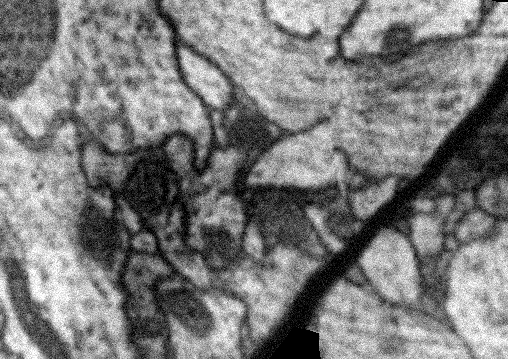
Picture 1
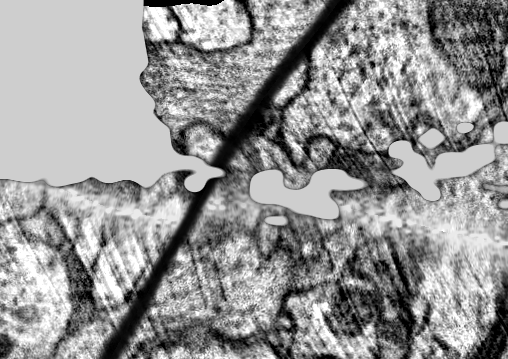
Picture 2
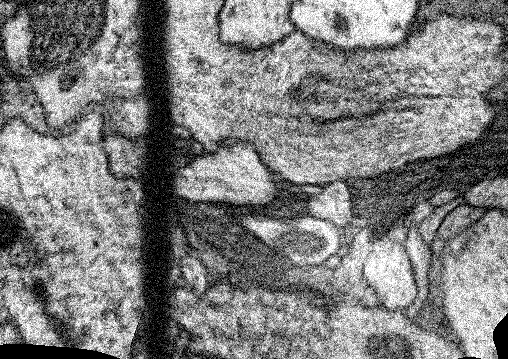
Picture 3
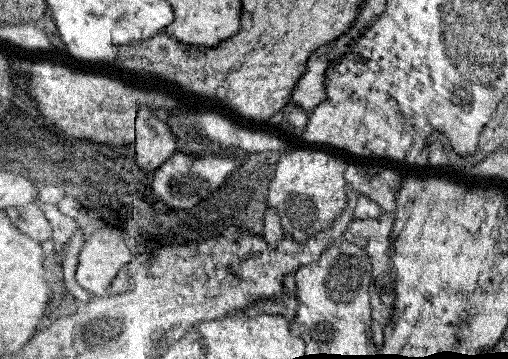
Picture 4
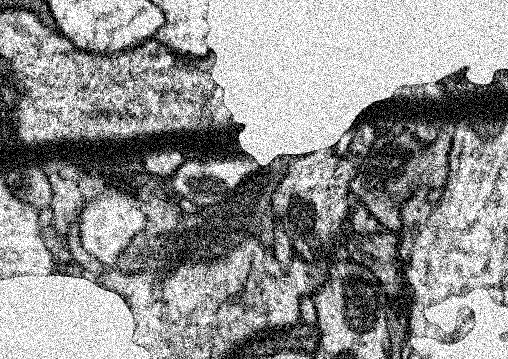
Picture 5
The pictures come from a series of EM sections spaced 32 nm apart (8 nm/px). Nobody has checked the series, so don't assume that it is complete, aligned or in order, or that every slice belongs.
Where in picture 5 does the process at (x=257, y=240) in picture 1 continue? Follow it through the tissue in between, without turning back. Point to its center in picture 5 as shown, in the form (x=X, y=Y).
(x=282, y=245)

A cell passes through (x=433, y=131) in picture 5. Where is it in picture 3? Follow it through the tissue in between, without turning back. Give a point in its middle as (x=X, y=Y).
(x=94, y=31)

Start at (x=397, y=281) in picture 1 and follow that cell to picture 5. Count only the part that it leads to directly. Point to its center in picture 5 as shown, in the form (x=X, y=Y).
(x=111, y=218)

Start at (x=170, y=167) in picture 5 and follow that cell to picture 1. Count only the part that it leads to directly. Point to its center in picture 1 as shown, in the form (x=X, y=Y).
(x=373, y=203)

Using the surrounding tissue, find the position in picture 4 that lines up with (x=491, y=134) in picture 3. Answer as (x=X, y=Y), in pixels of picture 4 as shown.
(x=29, y=114)

